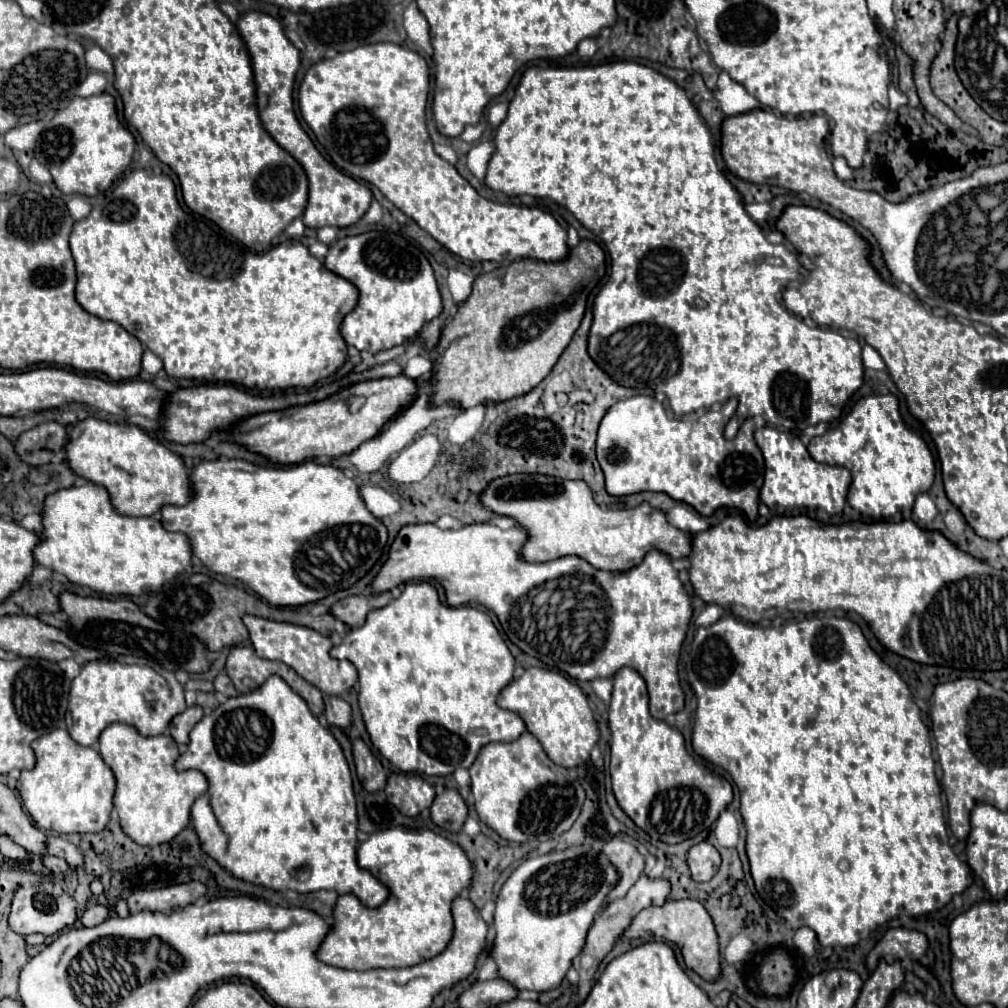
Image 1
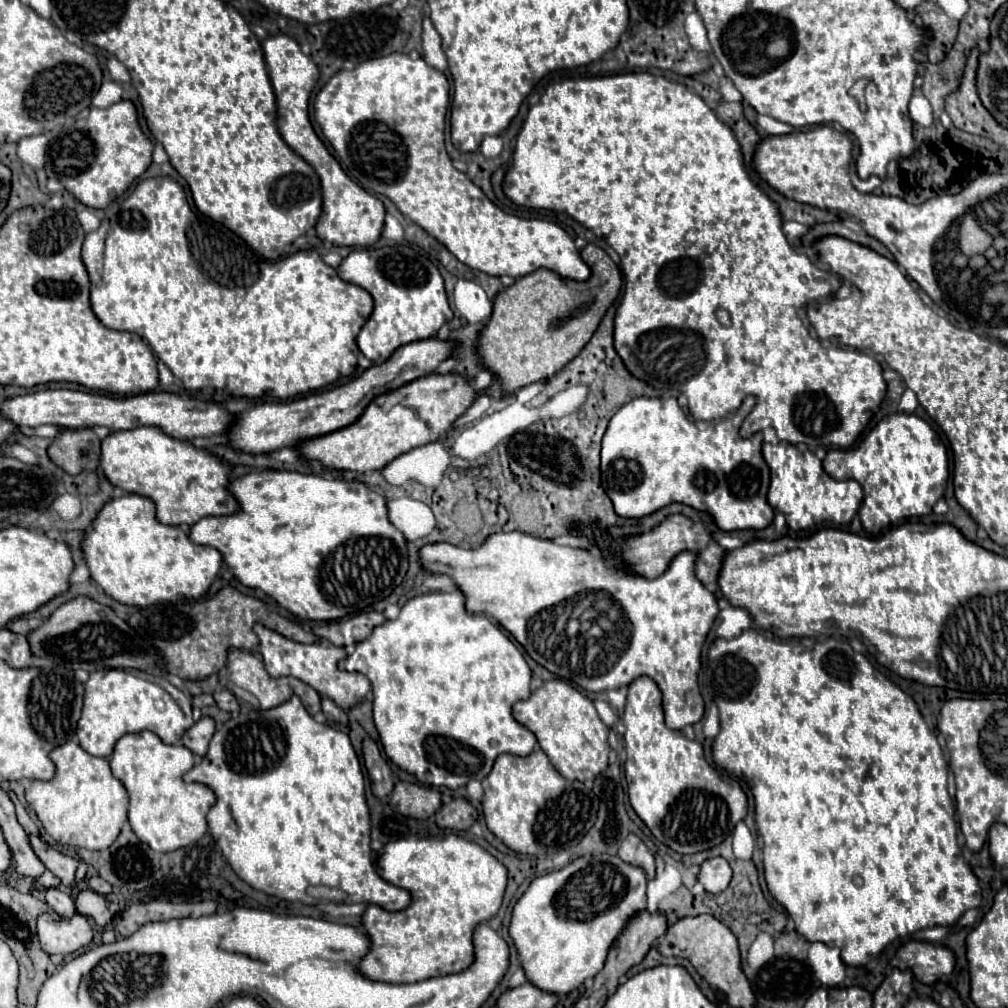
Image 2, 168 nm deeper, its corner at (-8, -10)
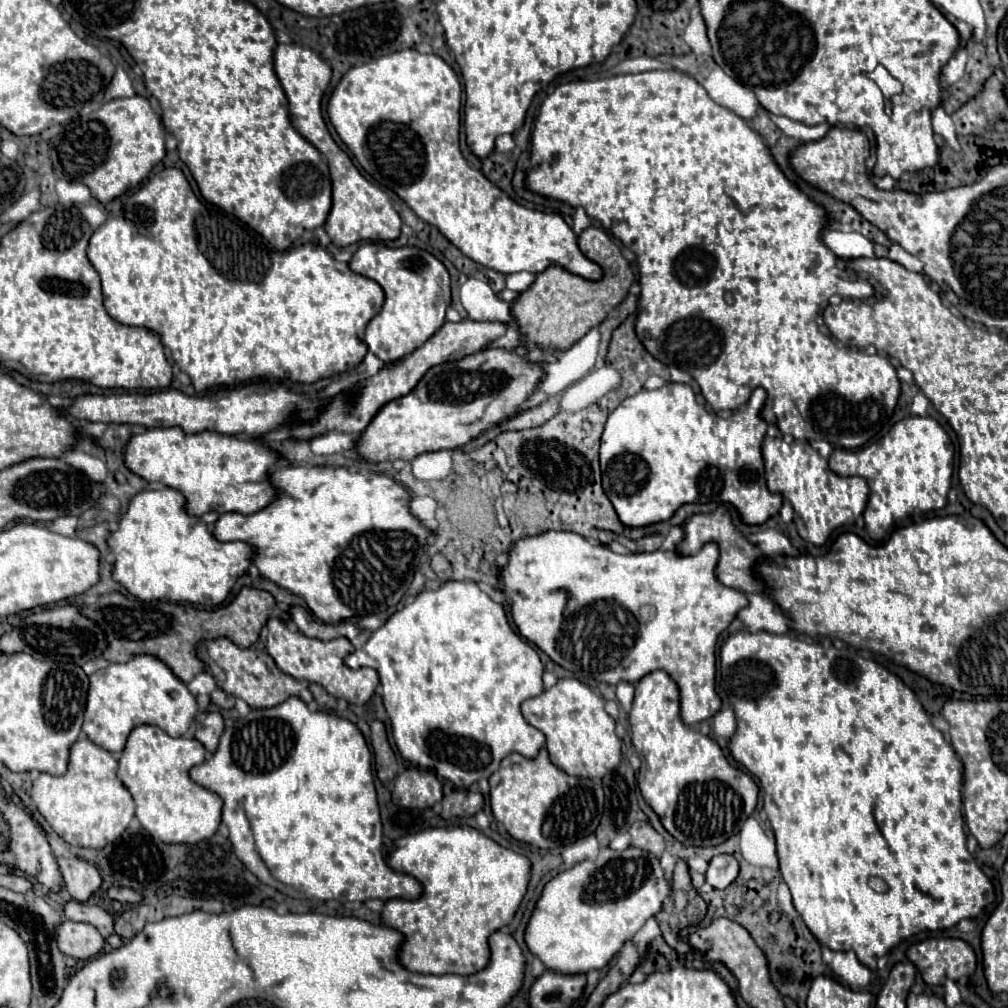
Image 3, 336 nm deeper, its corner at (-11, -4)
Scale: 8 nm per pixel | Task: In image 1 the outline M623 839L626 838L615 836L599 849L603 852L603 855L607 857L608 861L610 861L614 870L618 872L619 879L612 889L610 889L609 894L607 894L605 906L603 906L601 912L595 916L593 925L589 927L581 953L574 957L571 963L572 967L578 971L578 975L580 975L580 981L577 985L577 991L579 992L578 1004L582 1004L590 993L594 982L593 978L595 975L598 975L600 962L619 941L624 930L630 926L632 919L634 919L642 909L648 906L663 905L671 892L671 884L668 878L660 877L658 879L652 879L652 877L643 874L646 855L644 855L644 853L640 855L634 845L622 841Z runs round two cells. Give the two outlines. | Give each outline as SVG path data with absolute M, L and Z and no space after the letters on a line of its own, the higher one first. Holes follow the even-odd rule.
M615 836L599 849L610 861L614 870L618 872L619 877L618 882L607 894L606 902L619 899L628 892L628 889L639 879L640 875L643 875L646 855L644 853L640 855L634 845L622 841L623 839L626 838Z
M640 875L639 879L628 889L628 892L617 900L610 900L606 902L605 906L601 909L601 912L595 916L593 925L589 927L589 931L586 934L584 945L581 949L581 953L574 957L572 960L572 967L578 971L580 975L579 983L577 985L578 1004L582 1004L587 995L591 991L593 986L593 978L598 975L598 966L603 960L604 956L612 949L612 947L619 941L620 936L630 926L632 919L648 906L661 906L667 900L669 893L671 892L671 884L668 878L656 878L648 877L648 875Z

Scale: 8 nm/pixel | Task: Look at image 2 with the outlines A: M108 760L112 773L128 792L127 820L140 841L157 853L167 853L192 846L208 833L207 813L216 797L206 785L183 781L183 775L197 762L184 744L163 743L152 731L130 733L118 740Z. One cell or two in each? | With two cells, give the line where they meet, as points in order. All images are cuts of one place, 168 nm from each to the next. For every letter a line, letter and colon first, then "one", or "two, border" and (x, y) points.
A: one

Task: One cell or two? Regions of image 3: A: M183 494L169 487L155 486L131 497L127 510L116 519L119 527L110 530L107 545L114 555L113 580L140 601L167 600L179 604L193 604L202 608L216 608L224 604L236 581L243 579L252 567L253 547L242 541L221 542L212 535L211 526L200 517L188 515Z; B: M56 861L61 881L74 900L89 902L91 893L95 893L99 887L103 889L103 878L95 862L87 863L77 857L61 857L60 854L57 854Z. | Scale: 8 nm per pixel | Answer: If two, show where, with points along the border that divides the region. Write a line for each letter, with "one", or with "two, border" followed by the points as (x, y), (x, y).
A: one
B: one

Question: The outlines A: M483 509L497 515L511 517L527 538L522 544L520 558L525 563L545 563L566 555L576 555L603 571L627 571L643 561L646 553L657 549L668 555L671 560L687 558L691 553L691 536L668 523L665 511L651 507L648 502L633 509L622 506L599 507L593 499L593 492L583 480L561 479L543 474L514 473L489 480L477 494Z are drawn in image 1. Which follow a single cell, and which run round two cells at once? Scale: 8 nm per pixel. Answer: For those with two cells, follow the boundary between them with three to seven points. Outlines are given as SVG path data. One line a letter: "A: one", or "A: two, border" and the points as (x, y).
A: one

